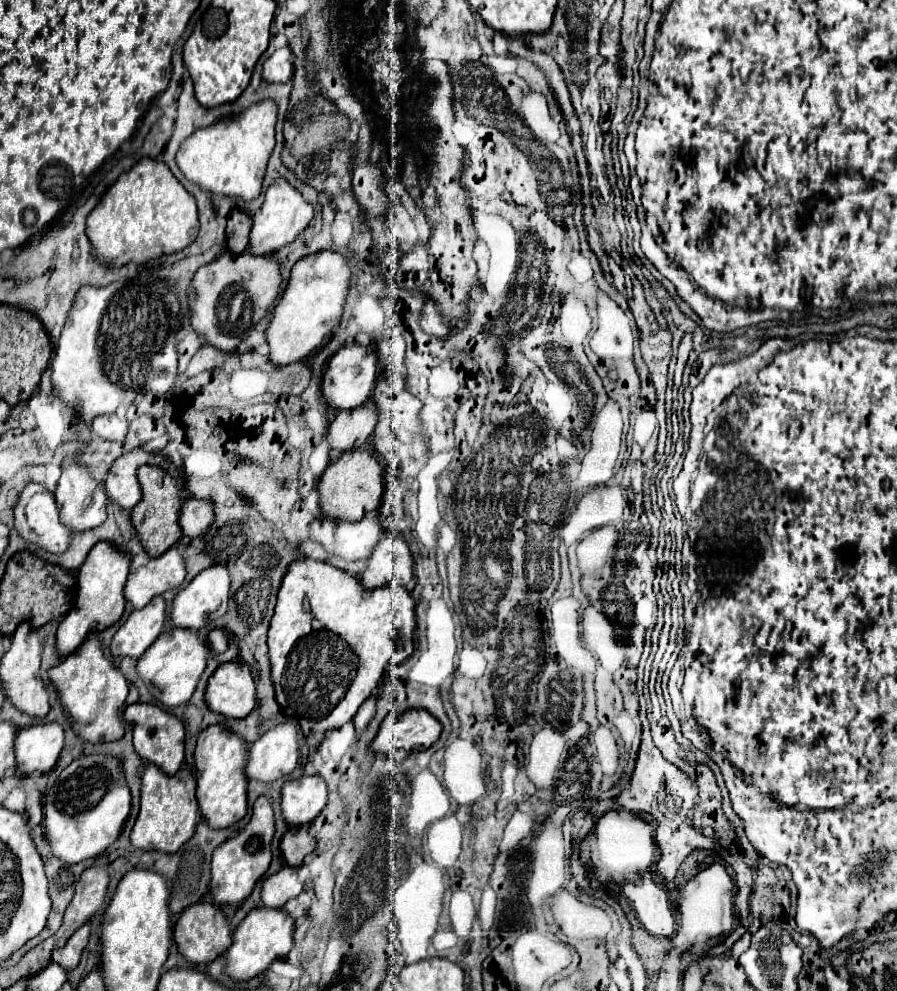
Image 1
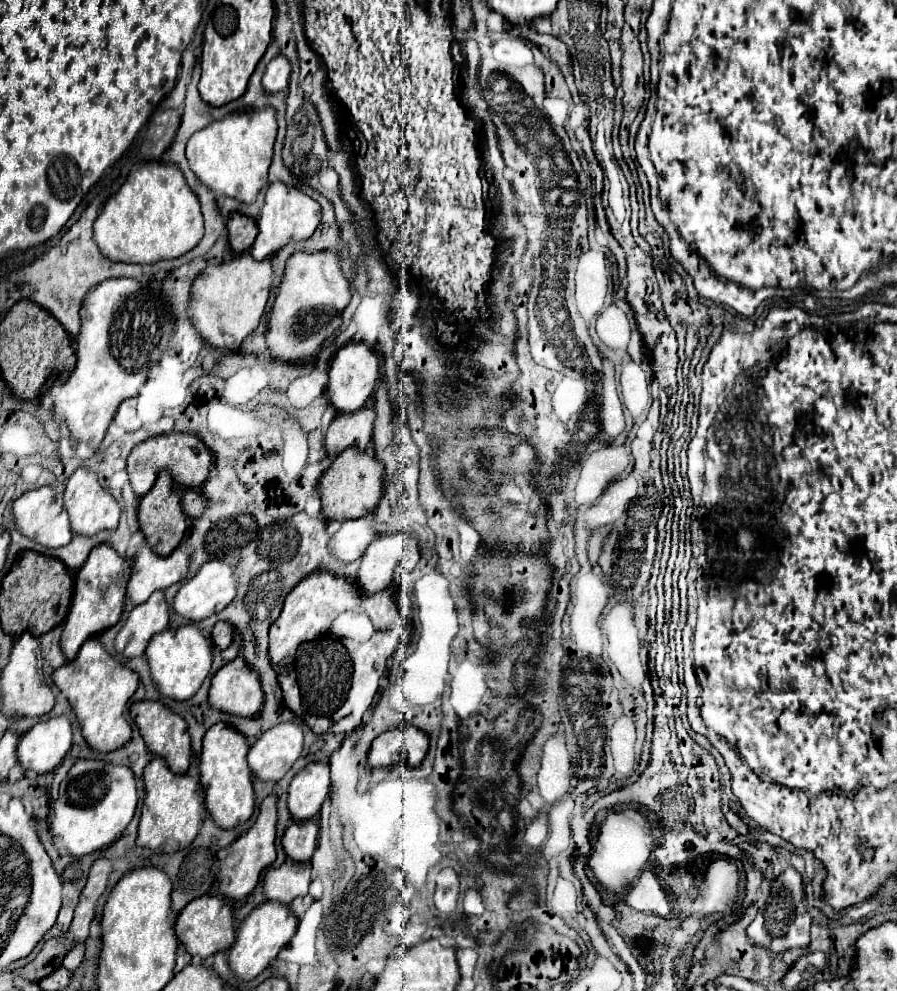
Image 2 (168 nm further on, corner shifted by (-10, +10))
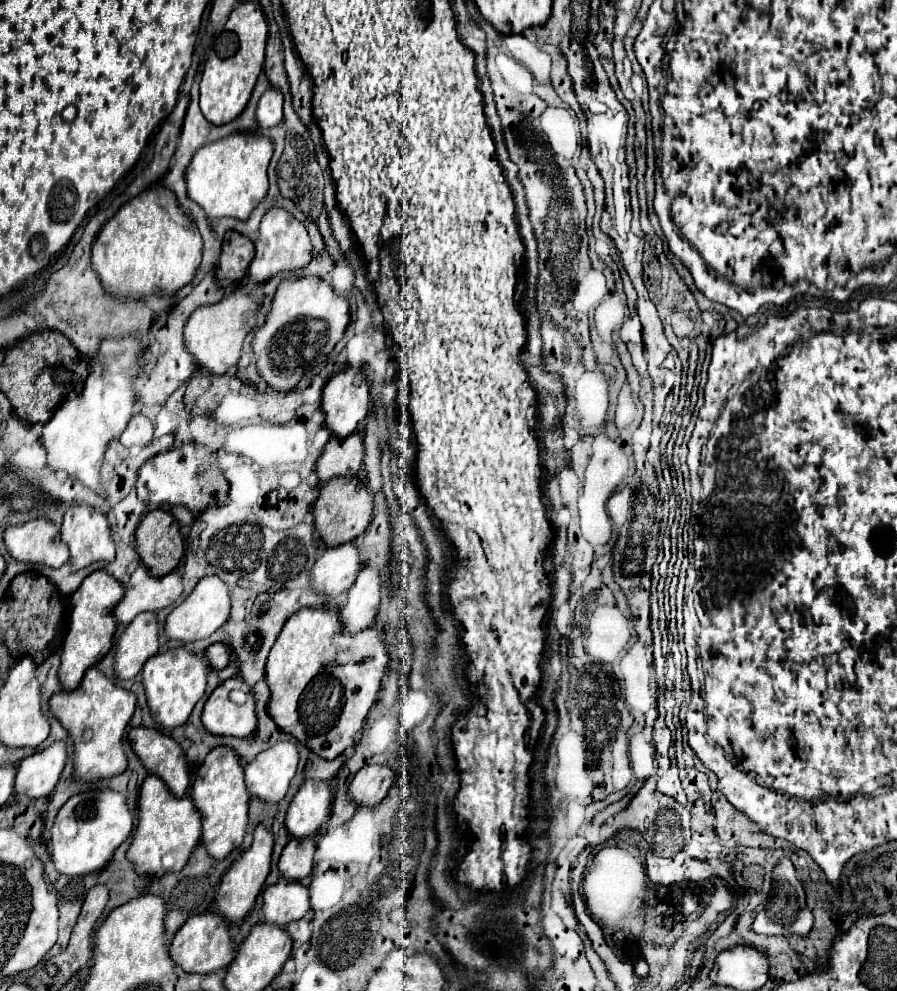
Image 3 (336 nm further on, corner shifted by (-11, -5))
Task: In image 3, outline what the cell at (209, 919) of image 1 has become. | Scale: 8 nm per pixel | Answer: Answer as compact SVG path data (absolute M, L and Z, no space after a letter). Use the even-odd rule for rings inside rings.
M202 913L202 915L190 917L180 927L174 941L170 943L170 957L186 973L206 975L206 973L228 967L234 959L234 949L232 949L232 941L230 941L230 937L226 933L226 927L224 927L224 917L214 915L214 913Z

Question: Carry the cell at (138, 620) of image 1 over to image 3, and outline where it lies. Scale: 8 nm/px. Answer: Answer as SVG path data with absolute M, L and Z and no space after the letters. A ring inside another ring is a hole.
M140 613L116 643L114 673L120 679L136 677L148 657L158 653L158 623L154 613Z

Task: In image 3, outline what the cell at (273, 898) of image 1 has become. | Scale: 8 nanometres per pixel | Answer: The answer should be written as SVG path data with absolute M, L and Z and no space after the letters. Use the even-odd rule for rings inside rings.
M280 879L276 885L266 887L264 895L262 895L262 915L266 923L278 925L278 927L286 927L292 921L300 921L310 909L310 895L308 895L308 887L298 883L298 881L288 881L288 879Z

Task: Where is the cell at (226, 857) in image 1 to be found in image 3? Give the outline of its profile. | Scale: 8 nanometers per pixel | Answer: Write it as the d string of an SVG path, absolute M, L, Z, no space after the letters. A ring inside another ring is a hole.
M258 825L256 831L254 831L252 847L222 877L220 887L218 887L218 893L216 893L216 909L228 921L240 921L240 919L244 919L252 911L252 907L256 903L256 897L258 897L258 893L260 893L260 889L262 889L268 873L270 873L272 845L274 845L272 833L266 831L264 825Z

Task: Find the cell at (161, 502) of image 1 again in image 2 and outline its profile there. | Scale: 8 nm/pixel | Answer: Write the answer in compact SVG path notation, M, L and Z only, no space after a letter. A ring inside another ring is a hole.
M161 470L157 474L153 488L143 496L139 504L139 524L141 524L141 532L147 538L149 548L159 556L169 556L169 552L173 552L179 546L181 538L185 536L187 518L181 508L181 496L177 494L175 482L167 470Z

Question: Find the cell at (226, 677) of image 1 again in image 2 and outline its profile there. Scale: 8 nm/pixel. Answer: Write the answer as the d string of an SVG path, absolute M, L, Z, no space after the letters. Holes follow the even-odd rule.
M241 656L227 662L211 680L209 704L237 716L255 716L263 704L259 674Z

